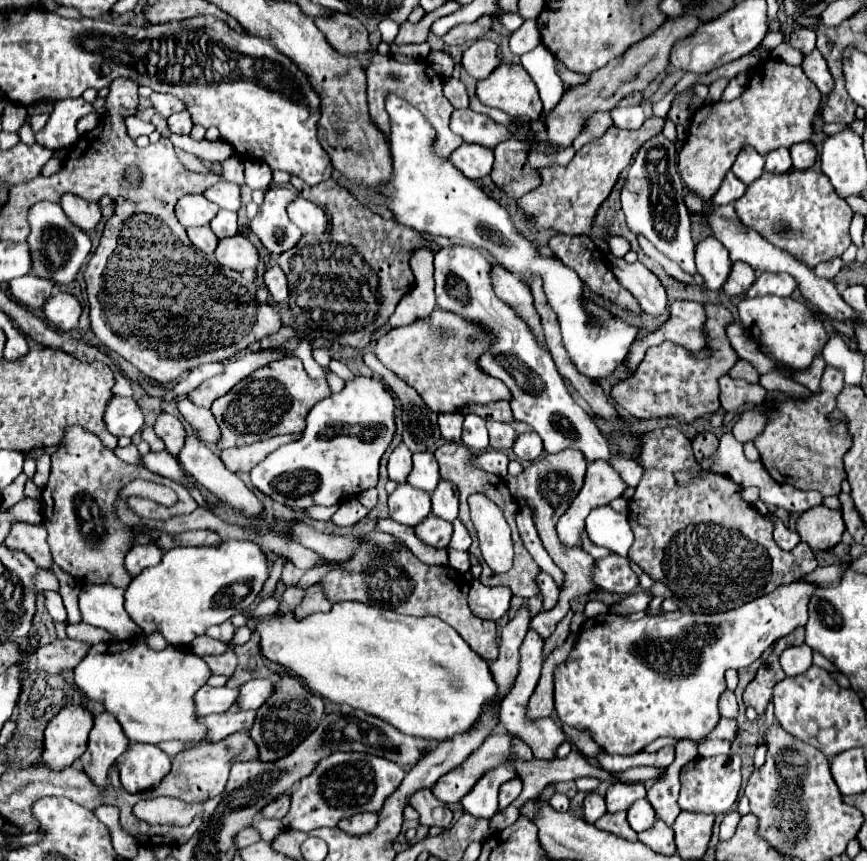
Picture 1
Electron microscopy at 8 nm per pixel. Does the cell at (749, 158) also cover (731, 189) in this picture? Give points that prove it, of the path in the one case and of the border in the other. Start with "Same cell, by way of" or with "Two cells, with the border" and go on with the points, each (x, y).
Two cells, with the border (731, 171), (742, 182), (744, 182), (744, 184), (747, 185)

